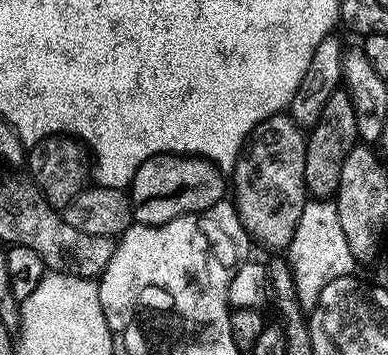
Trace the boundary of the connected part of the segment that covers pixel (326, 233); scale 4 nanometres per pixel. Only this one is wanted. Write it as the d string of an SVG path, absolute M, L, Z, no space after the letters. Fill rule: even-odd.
M330 199L305 202L302 217L286 253L292 269L290 280L301 312L304 313L311 313L316 309L318 299L327 284L335 279L351 276L356 268L350 247L347 246L346 235L343 234L342 223L339 222L337 207Z

